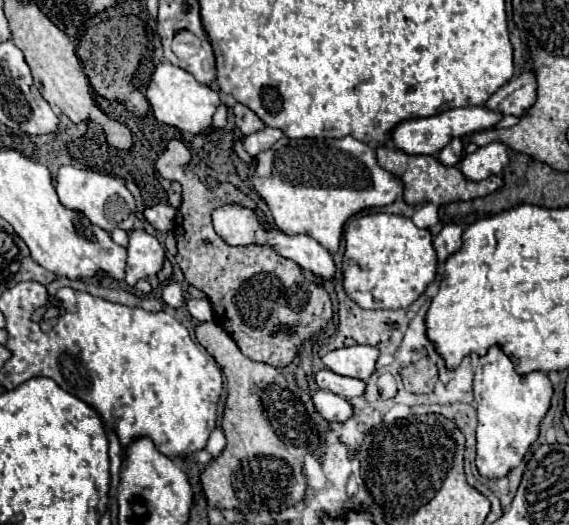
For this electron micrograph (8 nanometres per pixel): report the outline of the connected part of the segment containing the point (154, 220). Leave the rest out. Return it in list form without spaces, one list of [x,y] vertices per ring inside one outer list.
[[[154,205],[144,211],[146,221],[158,231],[170,231],[174,225],[174,215],[176,209],[172,205]]]

